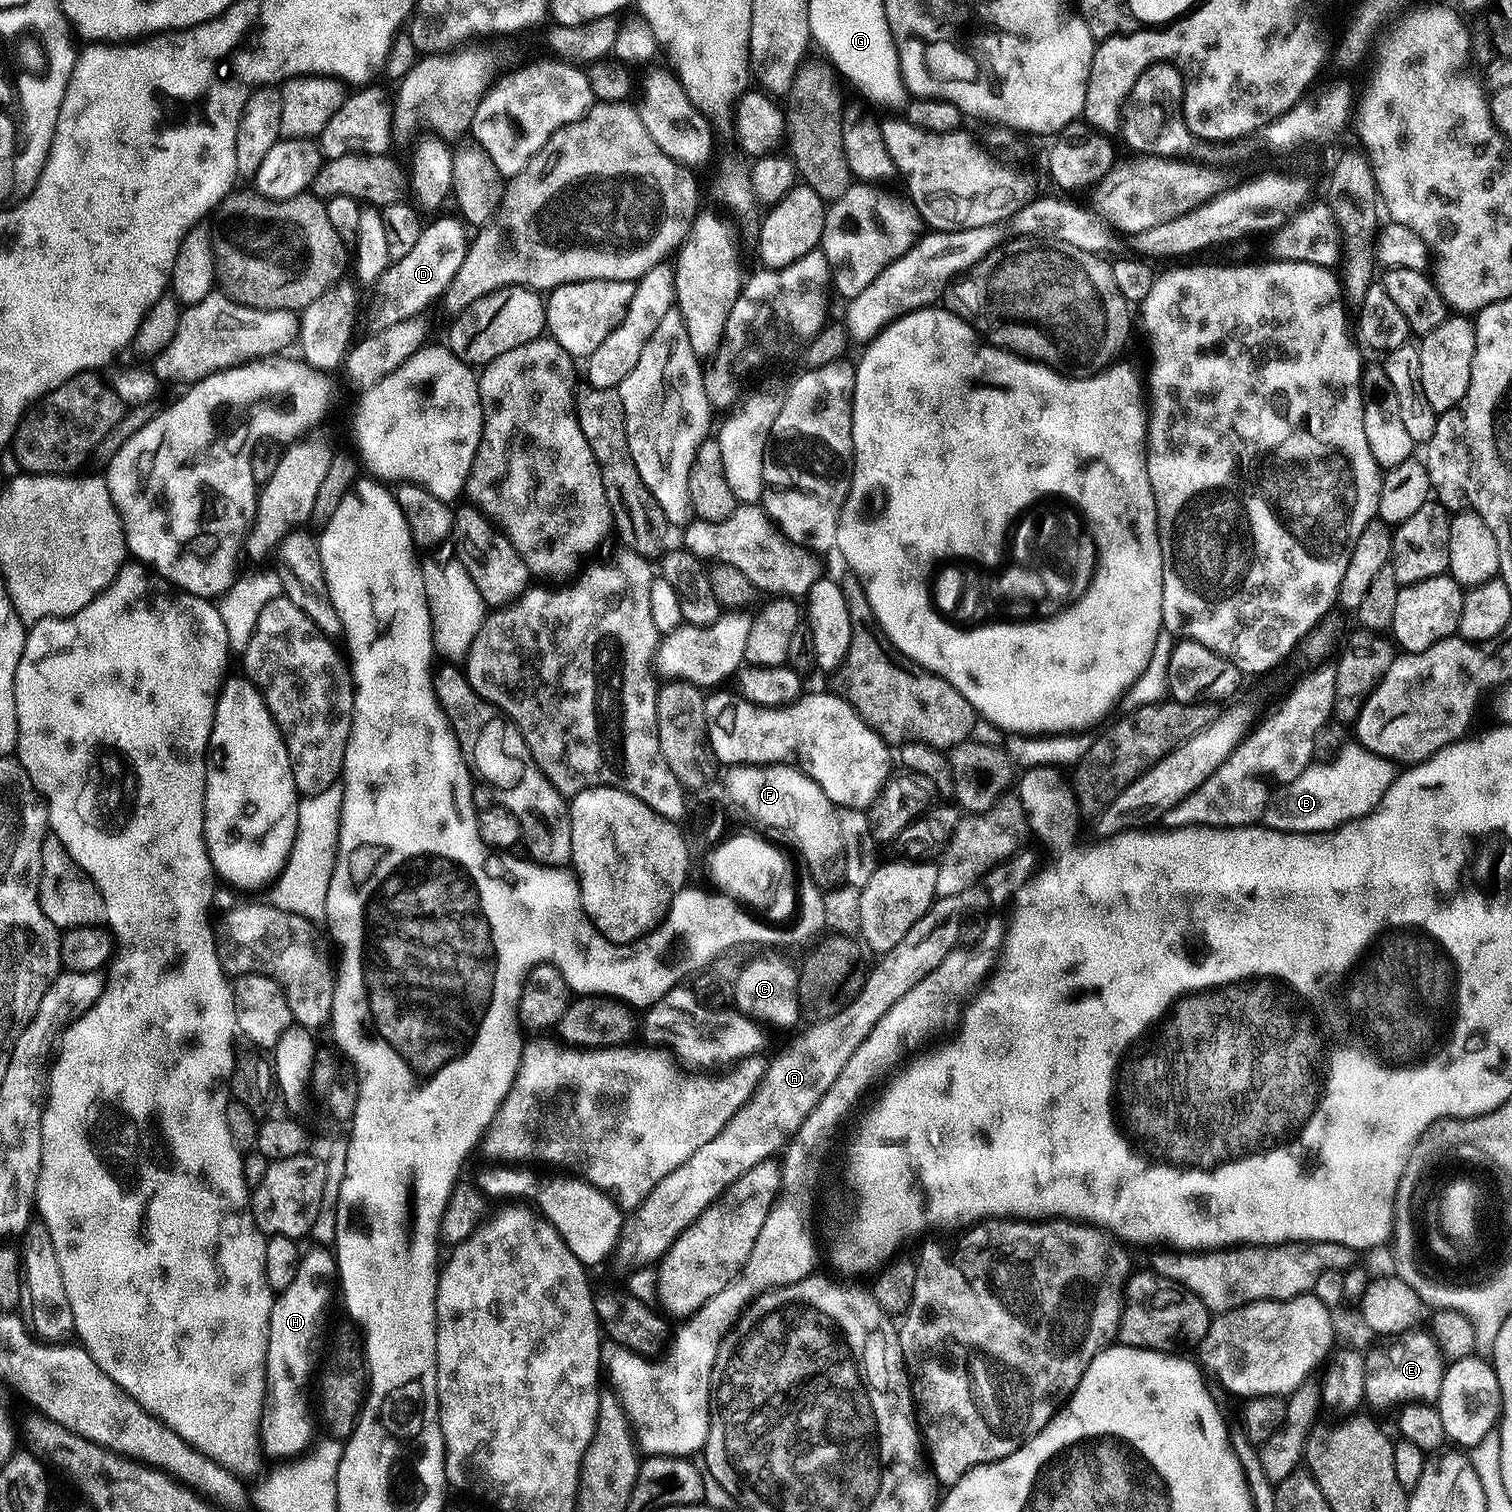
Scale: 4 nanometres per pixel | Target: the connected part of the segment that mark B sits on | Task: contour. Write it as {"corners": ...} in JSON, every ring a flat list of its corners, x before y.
{"corners":[[1359,742,1351,743,1333,758,1332,764,1313,762,1301,776,1283,785,1264,808,1263,827,1273,828,1279,832,1331,832,1347,821,1357,820,1375,812,1386,790,1390,790,1390,786,1396,781,1397,765,1384,756,1366,750]]}

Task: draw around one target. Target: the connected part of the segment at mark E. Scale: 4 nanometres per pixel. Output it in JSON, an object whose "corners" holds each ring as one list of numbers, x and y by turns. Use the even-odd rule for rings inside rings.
{"corners":[[1427,1331,1401,1332,1391,1342,1380,1342,1364,1356,1366,1366,1366,1390,1364,1399,1367,1407,1392,1408,1408,1404,1435,1405,1442,1390,1445,1361,1436,1342]]}

